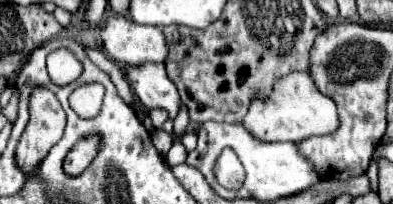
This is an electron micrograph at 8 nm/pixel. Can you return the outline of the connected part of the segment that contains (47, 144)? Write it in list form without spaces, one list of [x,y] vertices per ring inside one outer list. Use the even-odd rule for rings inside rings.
[[[45,87],[33,89],[29,97],[29,113],[31,121],[17,145],[17,161],[27,173],[33,173],[37,163],[63,137],[67,115],[57,97]]]

